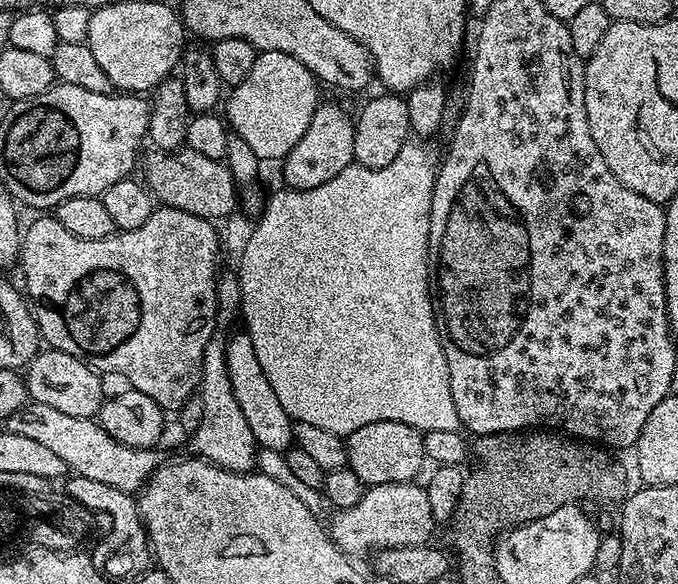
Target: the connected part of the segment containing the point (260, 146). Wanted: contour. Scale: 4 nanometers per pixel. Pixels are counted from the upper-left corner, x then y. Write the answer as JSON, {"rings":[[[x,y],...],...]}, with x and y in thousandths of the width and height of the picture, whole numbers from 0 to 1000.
{"rings":[[[385,89],[375,113],[369,113],[369,127],[338,156],[342,158],[338,164],[335,159],[333,211],[347,233],[375,257],[379,274],[417,276],[428,257],[440,250],[445,229],[451,229],[463,188],[475,175],[472,156],[475,151],[466,128],[440,106],[440,99],[428,99],[428,92],[414,89]]]}

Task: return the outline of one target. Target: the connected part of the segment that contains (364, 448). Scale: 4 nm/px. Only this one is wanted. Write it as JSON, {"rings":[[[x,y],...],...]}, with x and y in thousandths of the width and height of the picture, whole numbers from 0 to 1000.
{"rings":[[[559,719],[534,729],[510,748],[513,764],[513,803],[521,807],[537,832],[593,825],[600,829],[615,820],[619,800],[628,795],[625,741],[599,723]]]}

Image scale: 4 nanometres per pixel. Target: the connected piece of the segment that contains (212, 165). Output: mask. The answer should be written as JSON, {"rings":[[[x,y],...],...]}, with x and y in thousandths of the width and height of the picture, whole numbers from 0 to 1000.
{"rings":[[[276,250],[252,264],[235,257],[220,262],[209,308],[240,354],[274,360],[274,366],[314,380],[324,380],[351,356],[351,317],[330,274],[304,271],[304,264],[291,264]]]}

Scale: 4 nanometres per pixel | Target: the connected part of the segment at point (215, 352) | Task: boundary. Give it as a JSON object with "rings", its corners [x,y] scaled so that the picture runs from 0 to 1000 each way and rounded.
{"rings":[[[316,579],[304,592],[304,606],[298,620],[298,640],[295,642],[295,661],[292,676],[298,688],[298,723],[292,726],[292,736],[282,741],[283,767],[291,783],[304,788],[310,795],[320,795],[323,801],[332,801],[341,808],[370,808],[381,795],[381,762],[369,736],[363,714],[345,678],[345,661],[339,654],[336,639],[336,613],[333,608],[332,584]]]}

